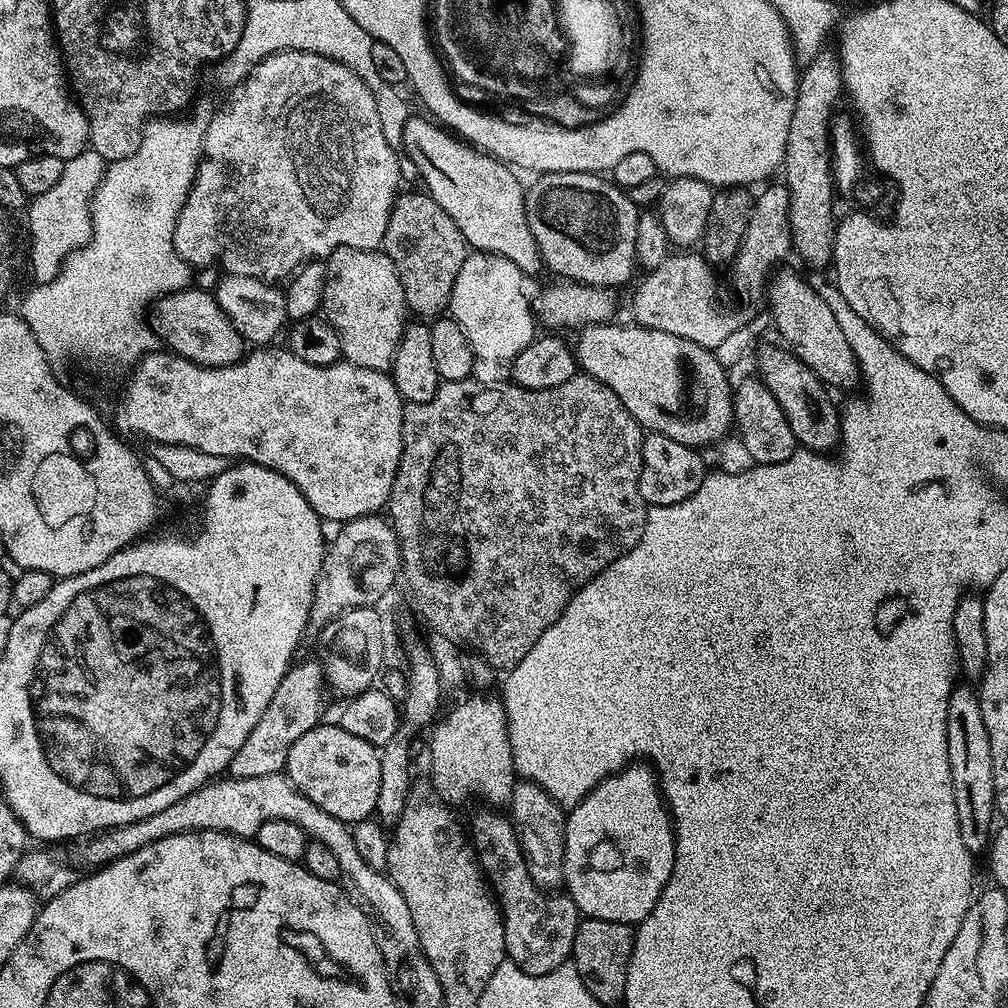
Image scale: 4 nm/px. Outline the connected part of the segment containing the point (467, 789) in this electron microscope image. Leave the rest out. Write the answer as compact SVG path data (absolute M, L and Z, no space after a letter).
M494 694L472 695L476 696L462 701L457 708L450 709L435 725L437 728L432 734L432 784L440 791L439 799L444 802L464 800L467 796L481 796L492 803L489 805L507 805L512 799L512 791L518 783L518 777L508 737L508 715L504 709L504 701L499 695L490 696Z

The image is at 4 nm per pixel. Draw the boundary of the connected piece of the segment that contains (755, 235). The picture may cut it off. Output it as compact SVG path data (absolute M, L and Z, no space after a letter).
M782 184L766 189L760 196L758 194L753 199L746 234L740 245L740 251L736 253L734 261L736 270L732 280L733 286L742 295L752 300L759 294L761 297L762 287L767 283L769 274L778 266L776 264L787 256L788 252L791 253L791 229L787 227L788 210L789 192Z

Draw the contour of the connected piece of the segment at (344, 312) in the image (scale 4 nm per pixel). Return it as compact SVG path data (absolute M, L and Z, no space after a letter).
M344 246L336 249L326 260L328 273L324 287L323 315L340 339L340 354L347 363L362 366L366 370L388 372L394 362L396 348L400 337L404 335L406 305L402 290L402 282L395 272L394 262L384 250L371 248L355 248Z

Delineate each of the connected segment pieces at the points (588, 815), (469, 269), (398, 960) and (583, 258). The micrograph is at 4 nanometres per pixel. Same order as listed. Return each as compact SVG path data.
M633 762L627 768L623 768L621 772L607 776L604 780L601 780L599 786L593 792L586 794L586 798L567 813L564 822L563 887L566 889L567 895L571 896L573 902L575 902L579 912L589 920L609 920L610 922L618 922L619 924L639 925L640 921L648 917L650 910L654 910L654 906L658 902L658 898L662 894L662 890L666 886L670 874L674 870L675 861L676 829L672 813L664 799L663 792L660 791L657 773L647 763Z
M476 250L462 262L453 282L450 316L462 326L466 338L481 357L493 356L510 362L536 339L538 321L530 296L524 293L524 280L526 274L515 262L493 252Z
M275 772L262 774L262 778L224 779L217 778L205 784L197 792L191 792L186 798L174 802L174 806L166 806L166 810L158 814L144 816L141 820L124 824L120 828L107 829L103 834L89 839L89 844L80 852L81 862L92 864L90 866L103 866L142 850L142 846L150 846L162 838L183 832L229 832L231 836L252 838L264 822L292 820L302 826L308 837L321 840L337 855L341 873L346 880L348 876L348 895L360 905L374 925L378 950L382 954L384 965L394 977L395 983L404 984L404 992L411 994L414 990L414 982L410 980L411 964L420 952L420 943L418 930L414 930L410 906L406 906L406 898L402 898L398 886L394 886L388 875L372 869L363 861L355 845L353 829L345 821L334 818L334 814L326 814L322 806L306 798L306 794L293 786L287 775Z
M545 172L537 175L536 180L531 185L527 185L524 194L524 209L528 215L528 225L530 230L536 236L536 245L540 251L540 258L545 269L549 268L552 272L557 272L565 281L575 282L577 284L592 285L598 288L615 289L616 284L624 284L632 276L632 271L637 271L638 265L635 254L635 236L638 234L638 224L641 213L638 211L638 205L631 201L627 191L617 188L611 179L594 172Z

